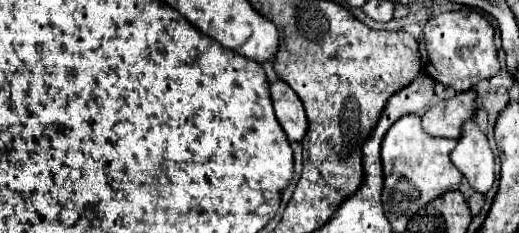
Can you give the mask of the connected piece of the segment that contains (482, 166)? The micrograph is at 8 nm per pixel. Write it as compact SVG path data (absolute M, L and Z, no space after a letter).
M470 119L464 125L464 133L452 151L452 163L468 179L470 187L486 195L494 185L494 155L486 135Z

